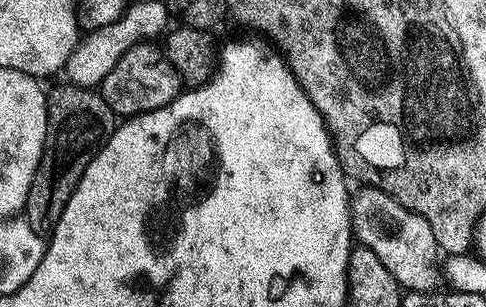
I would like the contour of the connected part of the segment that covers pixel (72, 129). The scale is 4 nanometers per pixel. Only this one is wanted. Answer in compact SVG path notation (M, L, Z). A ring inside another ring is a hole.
M64 82L47 92L47 133L45 134L44 156L33 174L33 186L29 186L29 198L25 219L41 237L54 232L55 223L61 218L73 190L85 174L91 158L107 145L107 137L117 127L115 112L103 97L102 91L83 88L81 85ZM51 156L79 156L63 173L55 173L55 160Z

